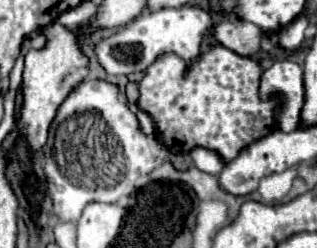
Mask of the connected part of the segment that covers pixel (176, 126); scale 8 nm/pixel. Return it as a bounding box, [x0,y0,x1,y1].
[138,45,284,163]

